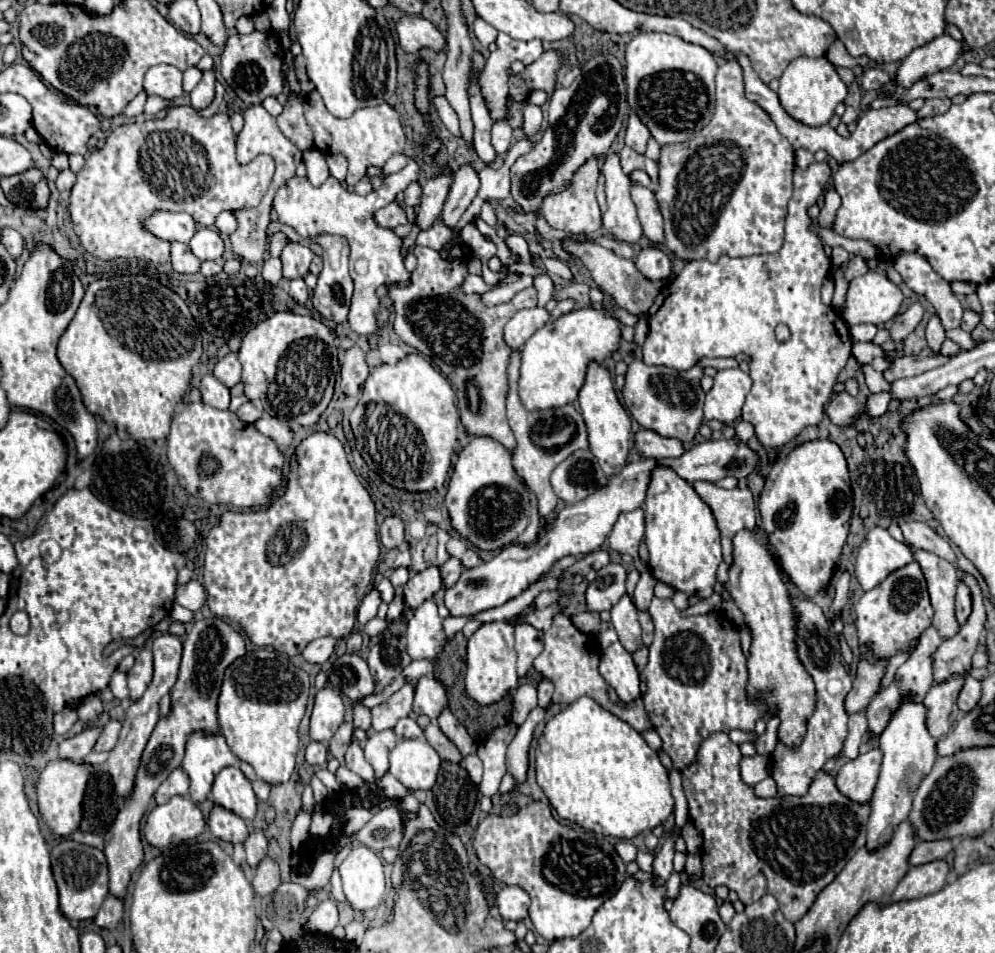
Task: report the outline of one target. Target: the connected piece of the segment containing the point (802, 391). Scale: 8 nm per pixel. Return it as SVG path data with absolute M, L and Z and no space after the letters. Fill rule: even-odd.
M813 162L807 168L795 166L793 172L793 198L789 202L785 242L779 252L769 256L731 258L723 254L717 262L695 260L687 262L677 274L673 284L665 288L665 296L657 310L649 316L649 334L643 344L643 362L657 366L671 366L675 370L689 370L701 356L709 358L735 357L738 352L749 356L749 370L753 378L753 392L749 392L743 404L743 420L751 422L759 444L767 450L769 462L777 456L779 448L795 438L807 426L817 426L825 416L825 406L833 396L833 386L839 372L845 368L851 356L849 326L831 306L821 302L821 284L831 270L831 260L823 250L823 242L817 232L811 230L811 218L807 210L817 204L831 180L831 168L827 162ZM777 324L787 324L791 338L779 342L775 338Z

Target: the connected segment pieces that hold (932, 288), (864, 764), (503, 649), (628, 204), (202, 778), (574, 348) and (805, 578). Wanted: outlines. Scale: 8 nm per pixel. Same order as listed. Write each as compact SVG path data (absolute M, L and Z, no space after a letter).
M901 252L895 256L893 262L903 282L933 304L945 330L961 326L963 306L959 298L951 292L951 286L931 268L931 264L923 256L915 252Z
M871 748L869 752L843 764L837 772L839 792L855 802L869 802L877 784L881 758L883 752L879 748Z
M495 620L489 624L481 624L477 632L469 638L467 644L467 674L465 674L465 688L467 694L479 704L493 704L499 702L509 690L517 688L517 654L513 648L513 624L507 620Z
M607 154L601 166L601 174L607 180L607 212L603 214L603 228L607 234L635 244L641 238L641 224L631 200L631 180L621 170L619 154Z
M197 730L187 740L187 750L181 768L191 780L191 800L201 802L211 792L215 776L225 766L239 766L241 760L231 752L225 736L221 732L207 734Z
M577 308L559 316L553 324L545 324L525 344L521 352L519 396L527 410L547 410L571 404L585 384L589 362L603 364L621 340L621 322L611 312L601 308Z
M809 440L795 446L791 452L787 452L787 456L779 456L773 462L771 472L765 478L765 488L759 496L759 512L763 528L769 536L773 550L777 552L781 568L789 574L793 584L797 584L799 590L809 598L815 596L819 590L823 590L833 576L833 568L841 556L841 548L849 534L851 508L853 508L853 492L851 492L847 460L841 448L831 440Z

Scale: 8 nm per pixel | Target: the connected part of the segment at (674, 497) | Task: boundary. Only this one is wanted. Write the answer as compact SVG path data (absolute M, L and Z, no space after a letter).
M655 466L651 472L651 482L647 488L645 498L645 542L649 548L649 570L659 580L665 582L681 592L689 592L691 604L699 598L709 598L713 594L715 584L715 572L721 562L721 532L717 526L717 520L711 512L711 508L701 500L701 496L695 492L695 488L675 474L669 466Z

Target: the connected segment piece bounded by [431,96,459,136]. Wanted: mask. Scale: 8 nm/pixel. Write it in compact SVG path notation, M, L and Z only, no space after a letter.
M435 96L431 102L433 102L433 106L435 106L435 110L437 110L439 118L441 118L441 122L449 128L449 132L455 134L455 136L459 136L459 122L457 122L457 114L455 114L455 110L451 110L447 98L445 98L445 96Z

